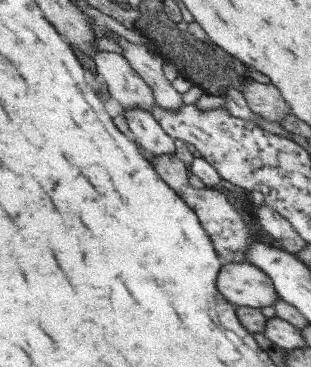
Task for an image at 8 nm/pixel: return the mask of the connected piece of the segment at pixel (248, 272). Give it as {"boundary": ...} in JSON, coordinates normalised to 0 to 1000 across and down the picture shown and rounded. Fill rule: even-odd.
{"boundary":[[[791,714],[717,719],[691,779],[730,823],[762,837],[846,839],[897,815],[868,757]]]}

